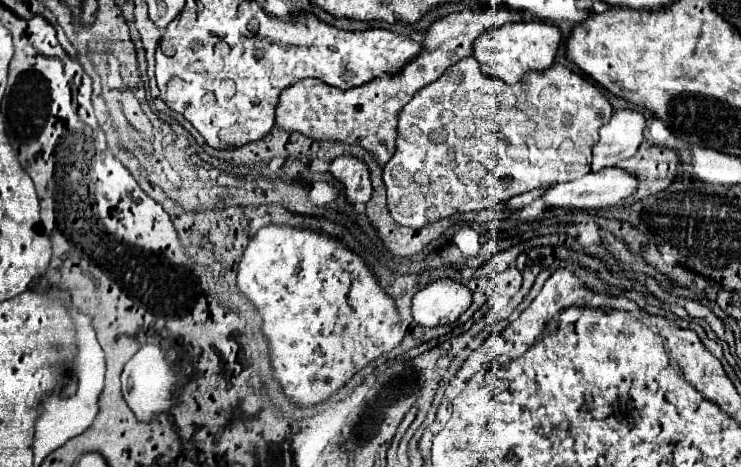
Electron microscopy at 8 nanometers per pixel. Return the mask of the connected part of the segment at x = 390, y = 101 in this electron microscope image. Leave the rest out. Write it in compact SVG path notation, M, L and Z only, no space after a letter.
M464 9L460 13L448 13L444 17L438 17L424 31L424 39L420 41L422 51L418 53L418 57L408 61L406 67L402 67L402 71L384 77L374 77L372 81L346 91L320 83L318 79L306 79L284 89L284 95L280 95L280 103L276 111L276 125L282 131L290 131L290 133L298 131L316 141L360 145L380 165L384 165L396 151L396 123L398 123L400 107L404 107L412 99L418 87L436 81L450 65L458 63L464 57L470 57L472 39L476 39L476 35L484 31L484 27L500 27L512 21L522 21L522 17L508 9L498 9L498 11Z

